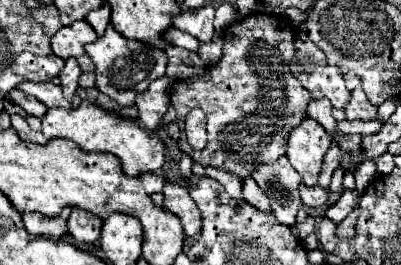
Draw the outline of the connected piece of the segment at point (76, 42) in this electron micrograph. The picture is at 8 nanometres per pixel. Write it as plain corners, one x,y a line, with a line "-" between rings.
73,22
71,26
63,26
53,38
51,38
51,48
53,54
59,58
75,58
81,66
83,72
93,72
93,62
91,58
85,54
85,44
97,40
95,30
85,22

